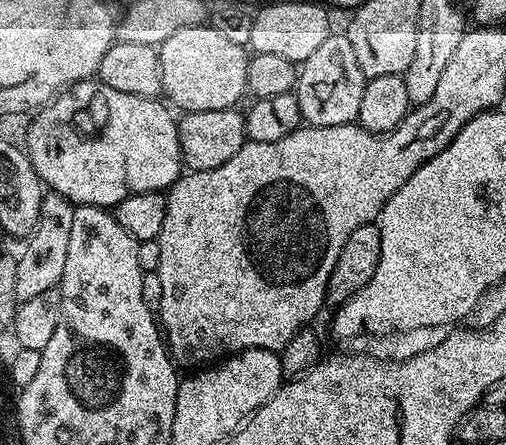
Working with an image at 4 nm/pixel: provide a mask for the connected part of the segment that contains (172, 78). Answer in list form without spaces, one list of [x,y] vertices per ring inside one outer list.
[[[201,22],[198,24],[191,24],[189,28],[183,28],[178,30],[174,34],[170,34],[170,38],[166,38],[166,42],[162,42],[158,45],[158,51],[160,54],[160,73],[162,74],[162,92],[173,105],[174,103],[180,107],[180,110],[184,112],[201,112],[202,110],[222,110],[223,108],[231,108],[239,105],[239,100],[246,96],[248,92],[248,62],[250,59],[249,53],[246,51],[245,45],[235,44],[230,42],[230,38],[226,38],[222,34],[218,34],[218,30],[214,30],[207,23]]]

